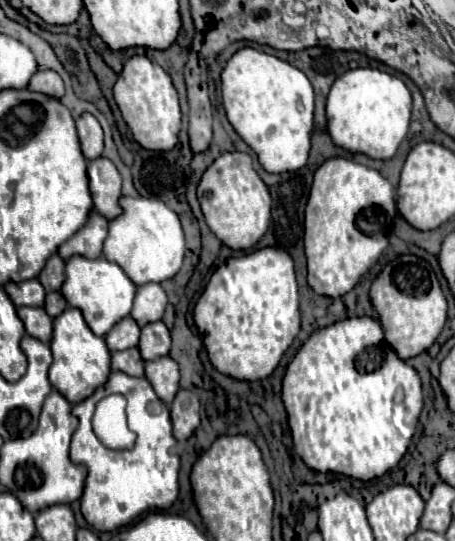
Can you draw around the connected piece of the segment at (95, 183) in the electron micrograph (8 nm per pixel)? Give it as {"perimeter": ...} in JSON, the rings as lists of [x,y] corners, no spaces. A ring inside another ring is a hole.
{"perimeter":[[[97,157],[87,165],[89,175],[89,191],[93,197],[93,207],[107,219],[115,219],[121,213],[119,197],[121,197],[121,175],[115,165],[105,159]]]}

